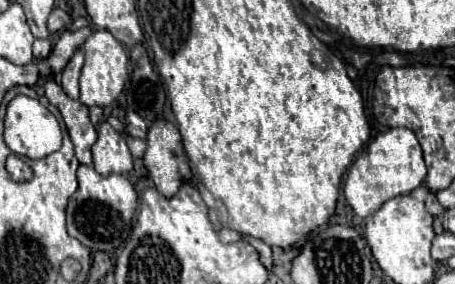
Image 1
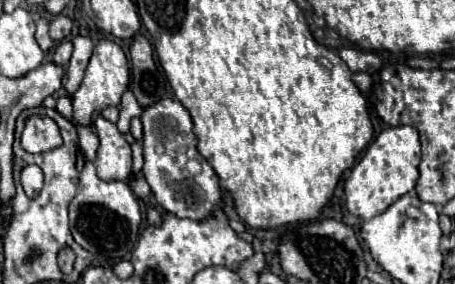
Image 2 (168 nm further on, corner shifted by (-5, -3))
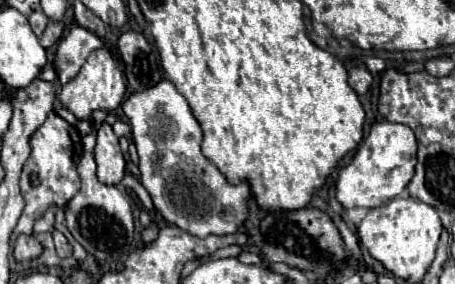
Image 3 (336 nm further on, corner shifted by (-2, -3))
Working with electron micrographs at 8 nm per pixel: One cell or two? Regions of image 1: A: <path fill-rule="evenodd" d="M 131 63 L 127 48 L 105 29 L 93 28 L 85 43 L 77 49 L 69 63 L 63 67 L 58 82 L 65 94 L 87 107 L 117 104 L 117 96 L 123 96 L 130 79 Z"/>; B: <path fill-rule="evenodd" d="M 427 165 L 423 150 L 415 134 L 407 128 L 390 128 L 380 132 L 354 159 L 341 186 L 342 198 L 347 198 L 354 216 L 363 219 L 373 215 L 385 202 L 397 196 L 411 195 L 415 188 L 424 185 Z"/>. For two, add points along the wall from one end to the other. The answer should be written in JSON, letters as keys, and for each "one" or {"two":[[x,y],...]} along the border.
{"A":{"two":[[80,48],[83,54],[83,62],[79,76],[79,100]]},"B":"one"}

